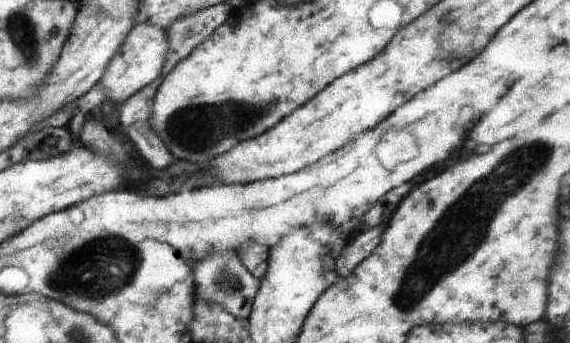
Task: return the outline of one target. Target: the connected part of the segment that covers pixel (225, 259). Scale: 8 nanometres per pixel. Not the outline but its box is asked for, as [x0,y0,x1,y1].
[195,251,261,321]

